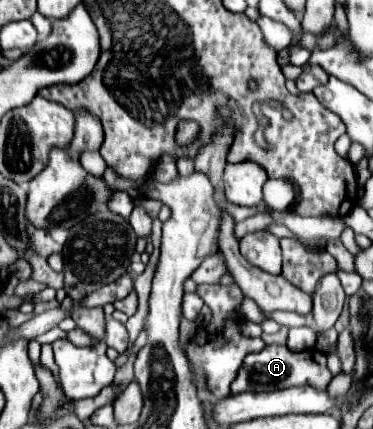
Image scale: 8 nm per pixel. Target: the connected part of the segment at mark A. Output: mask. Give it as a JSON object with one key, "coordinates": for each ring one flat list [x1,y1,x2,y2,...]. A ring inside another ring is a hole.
{"coordinates":[[265,346,261,352,247,354,243,366,235,382,231,384,231,392,247,392,247,390,275,390,275,388,291,388,299,384,311,384,313,388,327,388,331,382,331,372,327,368,327,356,321,350,303,350,291,352,287,346]]}

